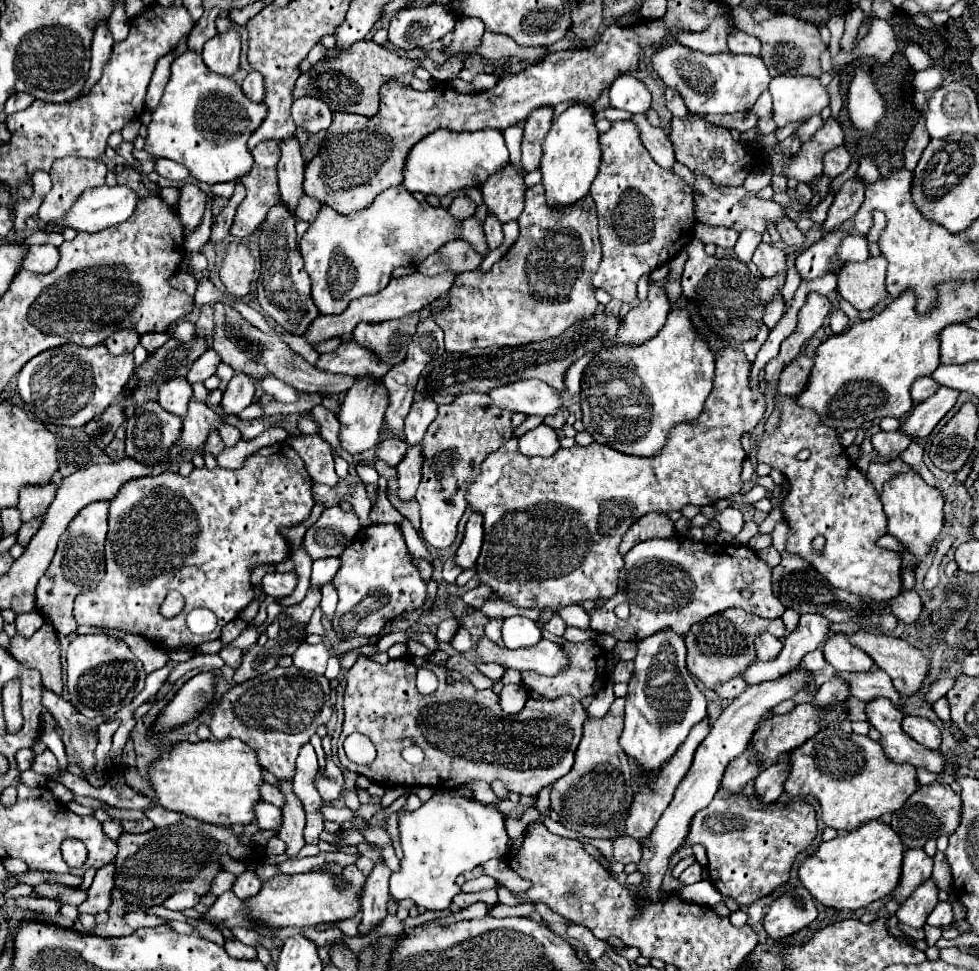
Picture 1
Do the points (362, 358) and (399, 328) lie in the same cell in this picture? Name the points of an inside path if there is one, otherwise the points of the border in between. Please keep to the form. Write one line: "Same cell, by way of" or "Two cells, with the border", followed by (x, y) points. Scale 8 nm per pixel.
Two cells, with the border (354, 338), (360, 347), (368, 349), (380, 361), (391, 366)

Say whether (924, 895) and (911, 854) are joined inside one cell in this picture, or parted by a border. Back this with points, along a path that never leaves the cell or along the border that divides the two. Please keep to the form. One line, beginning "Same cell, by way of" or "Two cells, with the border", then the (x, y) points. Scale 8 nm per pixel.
Two cells, with the border (901, 904), (905, 903), (908, 897), (912, 896), (917, 886), (922, 885), (924, 881), (931, 878)

